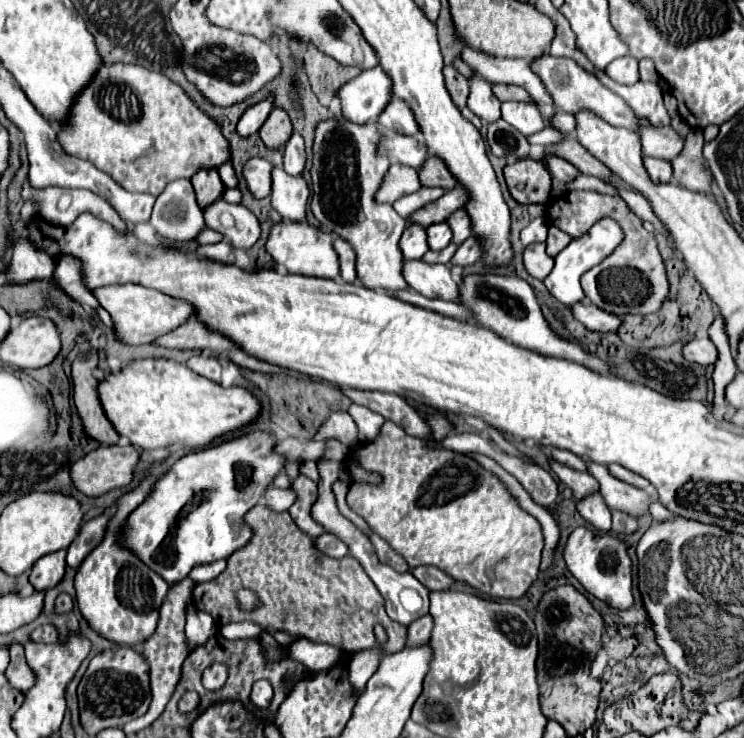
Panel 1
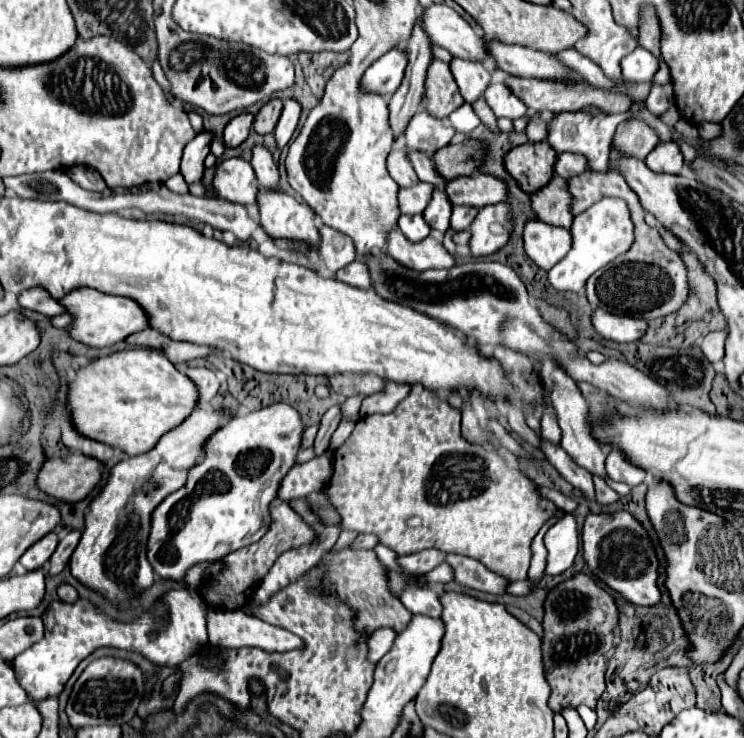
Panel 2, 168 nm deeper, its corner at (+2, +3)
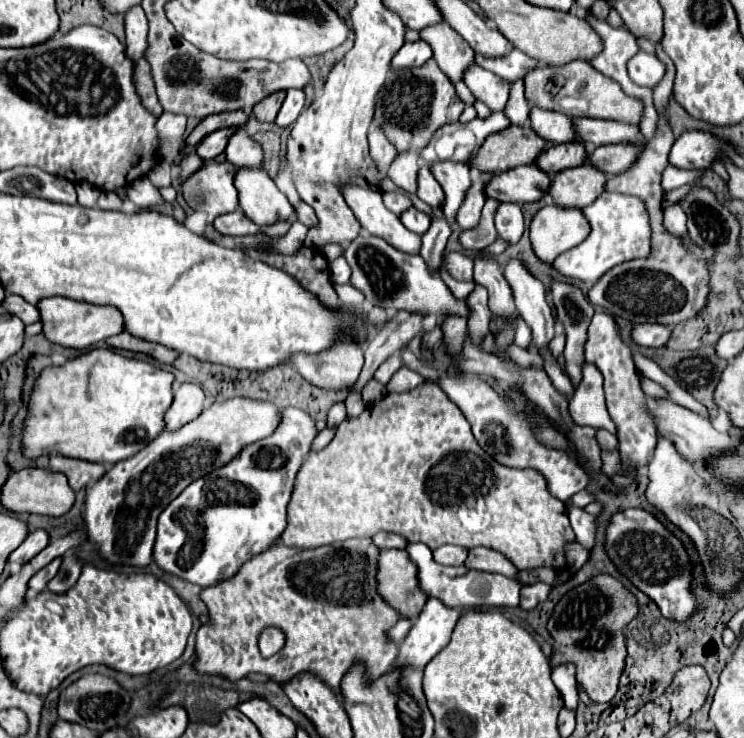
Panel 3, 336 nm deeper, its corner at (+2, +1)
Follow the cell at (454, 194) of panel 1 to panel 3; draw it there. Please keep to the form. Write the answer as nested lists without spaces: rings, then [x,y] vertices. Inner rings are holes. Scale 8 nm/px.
[[[526,165],[496,175],[496,179],[488,183],[486,195],[500,201],[530,203],[542,199],[548,193],[550,183],[552,183],[550,173],[542,171],[536,165]]]

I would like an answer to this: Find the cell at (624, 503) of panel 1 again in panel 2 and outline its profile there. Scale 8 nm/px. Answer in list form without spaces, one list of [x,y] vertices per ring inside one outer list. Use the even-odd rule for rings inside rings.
[[[554,369],[552,373],[552,393],[550,393],[550,399],[552,399],[552,405],[556,409],[556,415],[558,415],[558,425],[562,429],[562,443],[560,447],[576,461],[576,465],[584,467],[586,471],[590,471],[592,475],[598,475],[598,477],[606,477],[606,467],[604,467],[604,461],[606,461],[606,453],[600,449],[600,445],[594,441],[592,437],[592,431],[588,427],[588,403],[584,401],[578,385],[562,371],[562,369]]]

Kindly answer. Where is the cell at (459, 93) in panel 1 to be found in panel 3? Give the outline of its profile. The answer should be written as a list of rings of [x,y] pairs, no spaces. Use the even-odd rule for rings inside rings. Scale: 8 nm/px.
[[[428,59],[428,63],[424,63],[422,67],[398,71],[396,81],[390,85],[390,89],[382,89],[380,103],[384,107],[382,131],[398,153],[418,153],[420,149],[424,149],[434,131],[446,123],[456,123],[464,109],[464,103],[456,95],[456,89],[452,87],[444,71],[440,71],[434,59]]]

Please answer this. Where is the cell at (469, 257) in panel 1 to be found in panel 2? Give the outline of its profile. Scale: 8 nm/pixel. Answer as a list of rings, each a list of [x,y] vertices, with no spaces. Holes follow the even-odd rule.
[[[504,203],[482,207],[476,219],[470,225],[470,243],[468,251],[472,257],[492,255],[506,245],[510,237],[510,209]]]

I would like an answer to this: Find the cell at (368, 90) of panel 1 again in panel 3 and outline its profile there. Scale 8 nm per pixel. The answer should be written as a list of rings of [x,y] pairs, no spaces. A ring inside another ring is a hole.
[[[414,41],[414,43],[404,43],[400,51],[392,59],[392,69],[402,69],[402,67],[420,67],[432,57],[432,49],[426,41]]]

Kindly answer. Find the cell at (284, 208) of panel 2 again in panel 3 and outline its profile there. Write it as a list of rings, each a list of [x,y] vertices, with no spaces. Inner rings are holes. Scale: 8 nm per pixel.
[[[240,167],[234,177],[240,209],[254,223],[274,223],[276,219],[292,219],[292,205],[276,187],[266,169]]]

